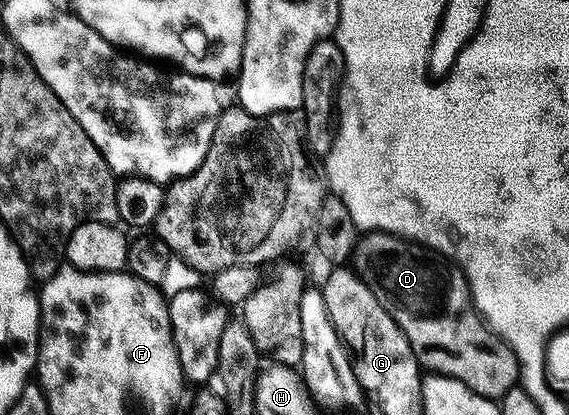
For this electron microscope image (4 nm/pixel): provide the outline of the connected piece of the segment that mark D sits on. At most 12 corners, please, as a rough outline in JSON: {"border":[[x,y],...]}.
{"border":[[392,232],[353,268],[420,369],[502,398],[518,359],[454,259]]}

